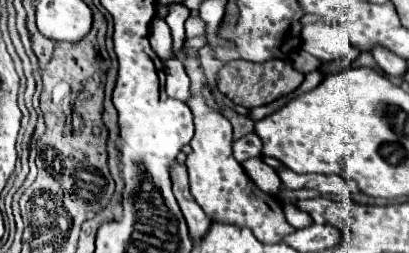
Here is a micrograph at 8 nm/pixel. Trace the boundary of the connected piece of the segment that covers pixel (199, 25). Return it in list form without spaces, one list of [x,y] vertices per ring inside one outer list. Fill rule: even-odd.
[[[189,16],[185,22],[186,37],[206,35],[206,23],[200,17]]]

